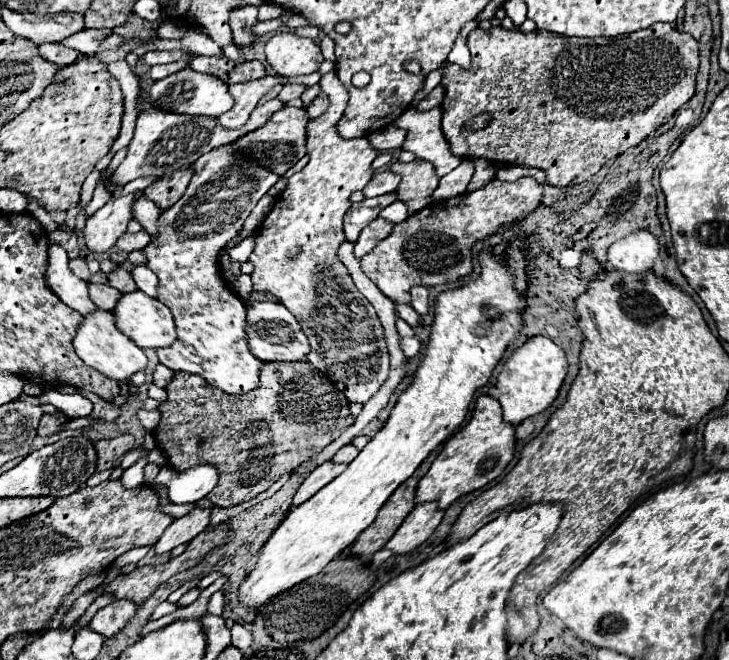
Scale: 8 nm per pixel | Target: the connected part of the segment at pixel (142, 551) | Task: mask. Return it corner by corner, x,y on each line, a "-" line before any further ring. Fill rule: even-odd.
135,547
135,549
129,549
129,551
125,551
121,557
117,557
115,559
115,563
111,565
111,569
113,571
119,571
119,569
123,569
125,565
135,565
135,563
139,563
147,553
151,551
151,547

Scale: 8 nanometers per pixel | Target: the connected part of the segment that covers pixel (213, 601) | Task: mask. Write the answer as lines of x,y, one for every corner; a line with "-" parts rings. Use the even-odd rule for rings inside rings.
219,589
219,591
215,591
211,595
209,605
207,605
207,613
217,615
217,617
223,617
223,609
225,609
225,593

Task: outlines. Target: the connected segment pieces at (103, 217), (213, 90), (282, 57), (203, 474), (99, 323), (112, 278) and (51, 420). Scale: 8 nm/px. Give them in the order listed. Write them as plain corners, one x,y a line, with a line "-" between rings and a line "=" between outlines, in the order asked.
129,193
129,195
121,195
121,197
111,197
99,211
95,211
85,225
85,243
91,251
95,253
103,253
109,251
115,241
127,231
127,223
131,221
131,213
133,213
133,205
137,201
137,195
141,193
=
181,69
173,75
167,75
165,79
157,79
147,91
147,103
155,109
169,111
169,113
217,117
233,107
233,97
229,95
227,85
221,79
217,79
213,75
195,73
193,69
=
275,33
265,43
265,57
277,75
287,77
313,73
323,61
319,45
313,39
295,33
=
163,465
155,483
167,487
173,503
197,503
217,485
217,469
213,465
197,465
187,471
175,471
=
97,309
93,315
87,315
83,319
83,323
79,325
77,335
73,339
73,347
85,365
93,367
95,371
99,371
105,377
119,381
119,383
127,381
137,371
143,371
147,365
147,357
145,357
143,349
139,349
129,337
125,337
121,331
117,331
113,313
103,311
103,309
=
117,267
113,273
103,273
103,271
99,271
99,273
91,275
89,281
91,281
91,283
111,285
111,287
119,289
121,293
129,293
129,291
135,291
135,289
137,289
131,273
127,273
123,267
=
43,415
41,417
41,423
37,427
37,433
39,435
51,435
51,433
57,433
59,431
59,425
65,423
67,417
65,415
59,415
59,417
51,417
51,415

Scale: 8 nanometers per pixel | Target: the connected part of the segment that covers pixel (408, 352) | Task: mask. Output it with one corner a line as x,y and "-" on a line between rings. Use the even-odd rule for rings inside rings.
413,335
413,337
407,337
407,339
401,339
401,351
405,353
405,357
415,357
421,349
421,341

